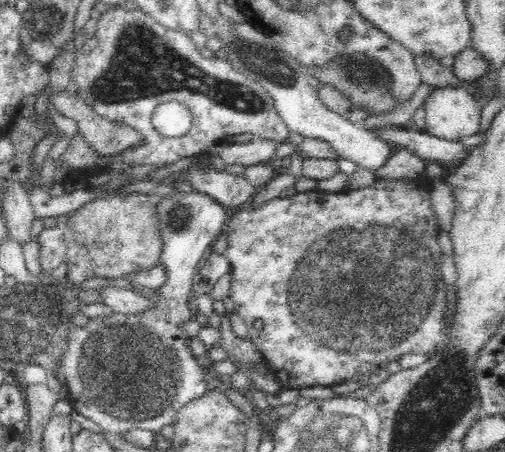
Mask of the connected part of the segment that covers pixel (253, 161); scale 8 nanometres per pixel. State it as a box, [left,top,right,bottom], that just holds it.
[219,136,280,167]

